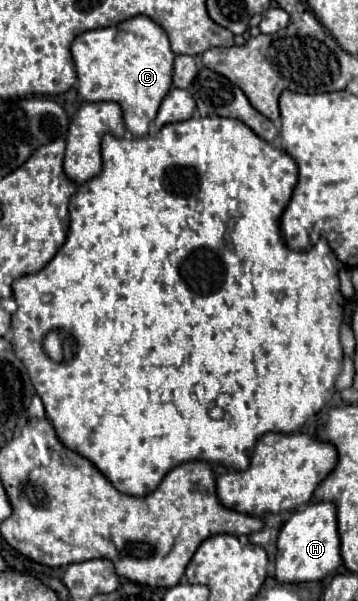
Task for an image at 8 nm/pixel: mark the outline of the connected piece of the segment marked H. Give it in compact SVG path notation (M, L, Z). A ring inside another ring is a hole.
M309 502L303 510L293 512L285 522L277 542L275 578L279 582L313 582L323 580L341 564L337 532L337 506L333 502Z

